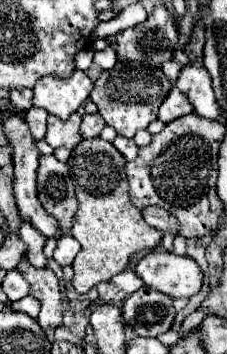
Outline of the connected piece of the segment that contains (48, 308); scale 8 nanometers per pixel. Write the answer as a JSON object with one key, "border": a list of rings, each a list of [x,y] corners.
{"border":[[[27,257],[19,261],[17,271],[21,271],[21,275],[29,281],[31,285],[29,295],[41,301],[41,313],[37,317],[37,323],[43,329],[59,327],[61,325],[61,291],[59,291],[59,281],[55,273],[49,267],[43,267],[43,269],[33,267],[27,261]]]}

